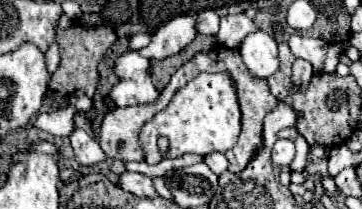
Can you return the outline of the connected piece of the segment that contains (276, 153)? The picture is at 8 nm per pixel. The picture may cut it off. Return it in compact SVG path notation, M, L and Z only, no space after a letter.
M277 139L277 143L271 149L271 159L275 165L287 167L295 157L295 143L291 139Z

